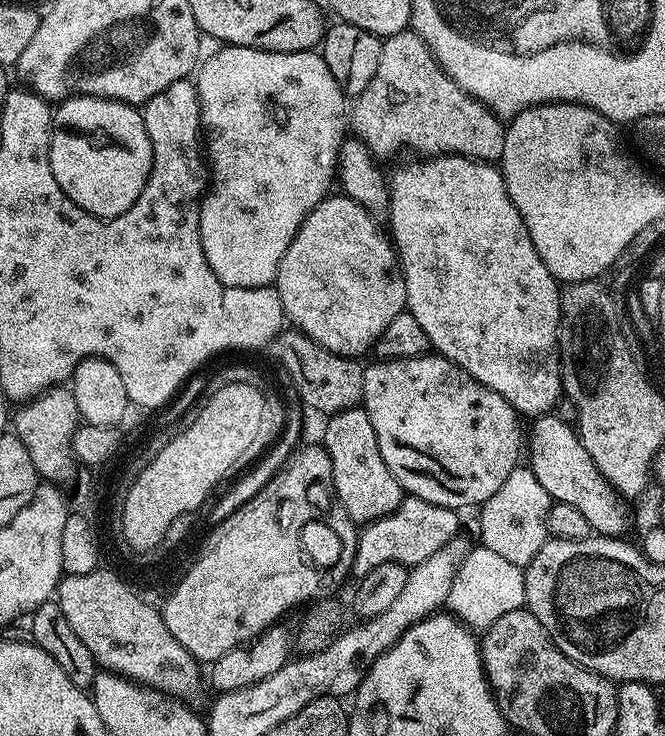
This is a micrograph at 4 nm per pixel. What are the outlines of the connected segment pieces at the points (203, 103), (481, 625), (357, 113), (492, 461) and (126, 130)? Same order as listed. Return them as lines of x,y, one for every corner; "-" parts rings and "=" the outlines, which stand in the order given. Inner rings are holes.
231,46
221,47
221,52
216,52
208,61
205,59
199,65
198,71
194,76
196,85
196,93
200,99
200,122
202,125
203,135
206,137
206,156
210,161
210,183
208,191
205,192
203,200
200,201
200,237
202,238
202,250
206,254
206,262
210,266
210,270
214,270
214,274
227,288
266,288
275,281
278,274
278,266
282,262
282,258
286,254
286,250
290,246
290,242
294,242
294,234
298,234
298,230
302,226
302,222
320,205
321,200
329,195
330,189
333,187
334,177
336,176
336,157
340,155
340,143
346,138
346,97
344,92
338,86
334,74
330,74
330,66
326,66
323,55
319,51
310,52
267,52
261,48
233,48
=
476,546
476,549
469,549
465,553
459,567
456,568
454,582
451,583
445,605
469,627
483,630
493,625
504,614
523,607
524,600
523,569
483,546
=
405,30
387,37
382,43
382,58
378,58
378,70
370,78
370,86
355,97
350,108
350,128
377,157
385,158
399,148
413,148
416,154
451,154
467,156
470,160
499,161
504,145
504,129
501,117
487,108
481,100
474,100
462,91
440,67
434,54
417,32
=
425,354
405,360
381,360
369,363
364,370
362,407
374,426
378,450
398,478
400,487
409,497
425,500
443,508
461,510
471,504
481,506
492,494
497,494
510,472
522,460
521,417
494,390
482,386
454,361
439,354
=
75,95
55,105
50,148
51,173
80,209
113,220
136,201
153,164
153,146
139,107
103,96

